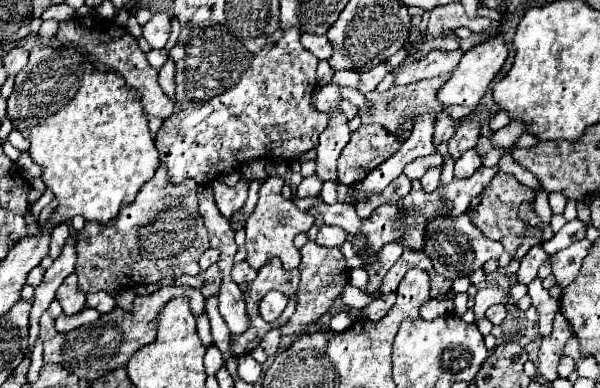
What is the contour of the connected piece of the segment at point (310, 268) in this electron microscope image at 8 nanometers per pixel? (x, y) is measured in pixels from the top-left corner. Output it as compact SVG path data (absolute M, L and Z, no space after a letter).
M306 243L302 249L302 263L300 263L300 289L298 289L298 307L294 311L294 315L288 319L288 323L284 323L280 327L282 335L294 335L294 333L300 333L302 329L306 329L308 325L314 325L316 321L320 321L330 305L340 297L344 285L348 283L348 269L346 269L346 263L344 263L344 257L340 253L338 247L334 249L324 249L324 247L316 247L316 249L310 249L310 243Z

